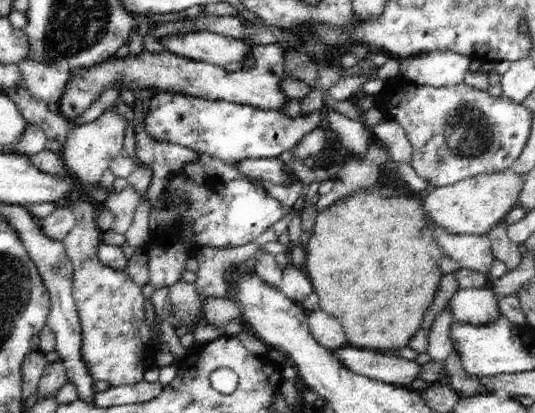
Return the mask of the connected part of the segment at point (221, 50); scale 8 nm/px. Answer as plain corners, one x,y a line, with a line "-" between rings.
187,32
161,38
159,43
165,45
168,52
190,60
197,60
225,67
227,64
247,60
249,52
256,53
255,48
247,46
243,40
228,38
213,32

